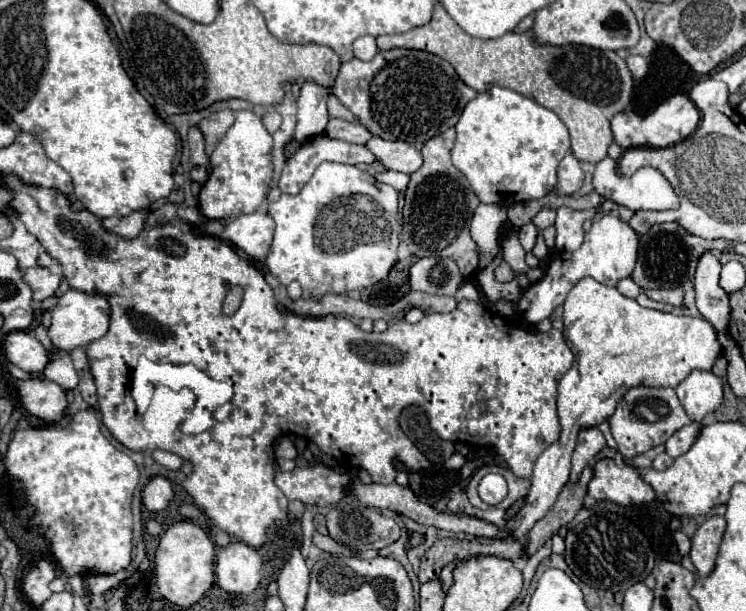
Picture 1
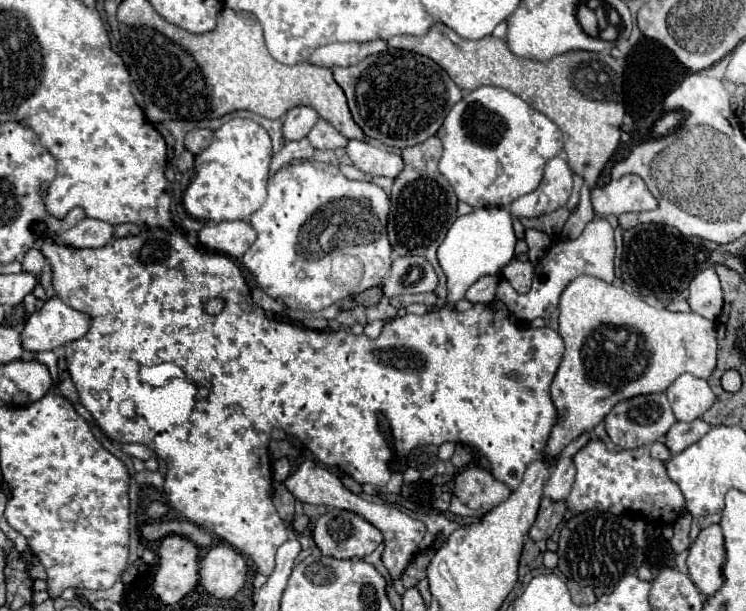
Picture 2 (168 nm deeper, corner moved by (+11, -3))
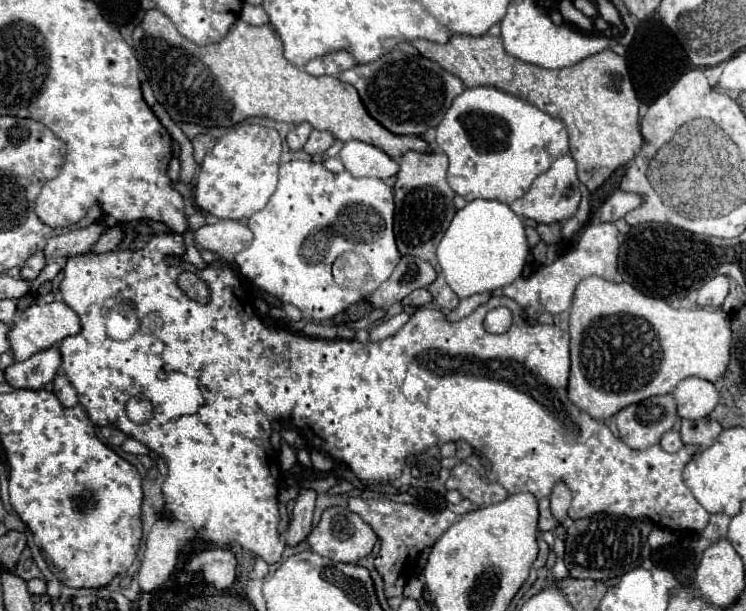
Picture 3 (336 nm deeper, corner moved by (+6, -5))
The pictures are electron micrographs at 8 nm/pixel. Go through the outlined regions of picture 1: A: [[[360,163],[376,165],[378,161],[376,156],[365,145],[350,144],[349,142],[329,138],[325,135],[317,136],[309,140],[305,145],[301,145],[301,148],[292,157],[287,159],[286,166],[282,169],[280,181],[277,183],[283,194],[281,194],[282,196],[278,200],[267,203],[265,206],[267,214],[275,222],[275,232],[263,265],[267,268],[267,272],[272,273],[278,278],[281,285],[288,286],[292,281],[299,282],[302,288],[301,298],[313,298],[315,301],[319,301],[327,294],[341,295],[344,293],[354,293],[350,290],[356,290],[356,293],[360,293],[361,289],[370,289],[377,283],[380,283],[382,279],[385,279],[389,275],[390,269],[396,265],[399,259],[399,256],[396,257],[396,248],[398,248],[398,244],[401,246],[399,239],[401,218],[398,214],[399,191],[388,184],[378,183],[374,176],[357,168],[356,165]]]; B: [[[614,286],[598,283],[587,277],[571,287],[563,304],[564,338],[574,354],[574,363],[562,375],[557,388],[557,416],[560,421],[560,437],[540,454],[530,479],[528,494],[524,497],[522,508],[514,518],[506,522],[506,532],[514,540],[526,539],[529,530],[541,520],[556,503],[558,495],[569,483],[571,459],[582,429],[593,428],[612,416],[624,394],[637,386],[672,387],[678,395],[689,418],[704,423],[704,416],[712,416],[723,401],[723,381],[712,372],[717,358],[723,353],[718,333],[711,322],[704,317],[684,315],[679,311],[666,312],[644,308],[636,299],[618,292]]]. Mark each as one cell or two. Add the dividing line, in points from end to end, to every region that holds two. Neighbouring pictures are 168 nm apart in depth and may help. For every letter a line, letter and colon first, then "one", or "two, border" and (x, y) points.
A: two, border (355, 165), (331, 160), (323, 161), (296, 193), (283, 194)
B: two, border (711, 371), (694, 369), (674, 387)

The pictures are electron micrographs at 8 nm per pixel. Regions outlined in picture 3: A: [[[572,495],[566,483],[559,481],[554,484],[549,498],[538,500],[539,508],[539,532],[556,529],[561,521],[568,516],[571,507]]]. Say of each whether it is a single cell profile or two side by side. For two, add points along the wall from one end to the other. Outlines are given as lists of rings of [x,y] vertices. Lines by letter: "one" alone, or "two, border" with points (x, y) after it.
A: two, border (549, 498), (551, 514), (559, 522)

